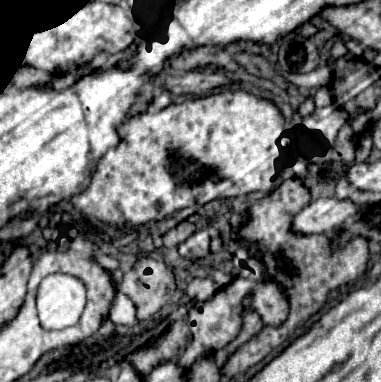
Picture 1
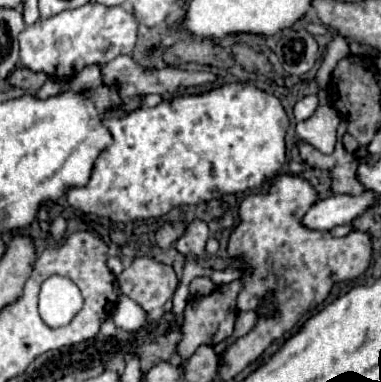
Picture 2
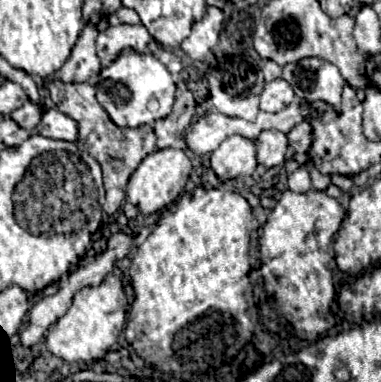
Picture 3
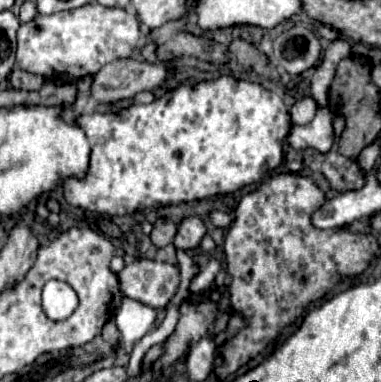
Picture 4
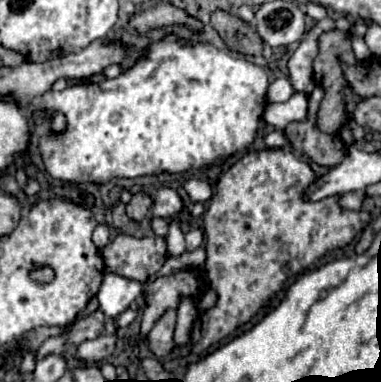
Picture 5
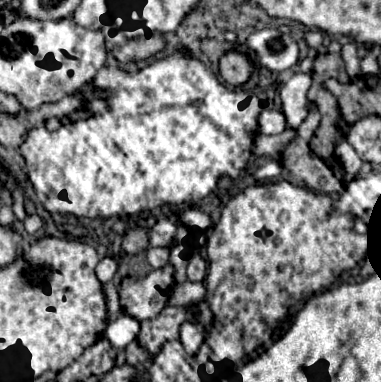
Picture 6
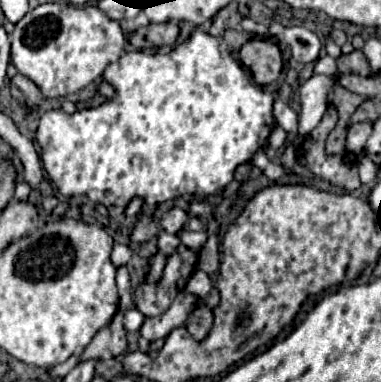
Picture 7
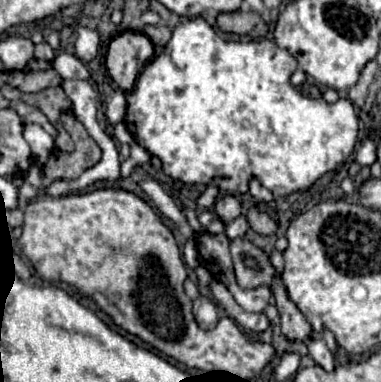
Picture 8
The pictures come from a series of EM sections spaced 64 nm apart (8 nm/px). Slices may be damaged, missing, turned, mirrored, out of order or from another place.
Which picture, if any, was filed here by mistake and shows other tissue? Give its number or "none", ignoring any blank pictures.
3

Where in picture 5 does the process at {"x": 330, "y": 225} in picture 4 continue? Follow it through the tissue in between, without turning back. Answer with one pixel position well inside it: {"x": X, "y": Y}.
{"x": 361, "y": 169}

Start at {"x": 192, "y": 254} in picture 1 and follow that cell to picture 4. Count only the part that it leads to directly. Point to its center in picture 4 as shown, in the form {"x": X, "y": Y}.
{"x": 190, "y": 232}

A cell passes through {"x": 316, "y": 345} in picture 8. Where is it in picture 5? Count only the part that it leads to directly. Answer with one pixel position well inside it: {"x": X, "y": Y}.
{"x": 47, "y": 372}

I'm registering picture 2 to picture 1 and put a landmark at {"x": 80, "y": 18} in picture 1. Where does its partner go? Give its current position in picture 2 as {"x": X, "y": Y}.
{"x": 80, "y": 18}

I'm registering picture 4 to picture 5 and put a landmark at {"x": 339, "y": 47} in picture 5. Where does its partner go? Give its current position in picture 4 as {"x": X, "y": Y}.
{"x": 357, "y": 72}

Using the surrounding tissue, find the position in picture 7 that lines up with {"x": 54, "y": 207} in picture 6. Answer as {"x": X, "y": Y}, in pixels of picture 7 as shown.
{"x": 71, "y": 193}

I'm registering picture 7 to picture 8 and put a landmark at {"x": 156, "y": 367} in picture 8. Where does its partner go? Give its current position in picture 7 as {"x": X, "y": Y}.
{"x": 249, "y": 370}

